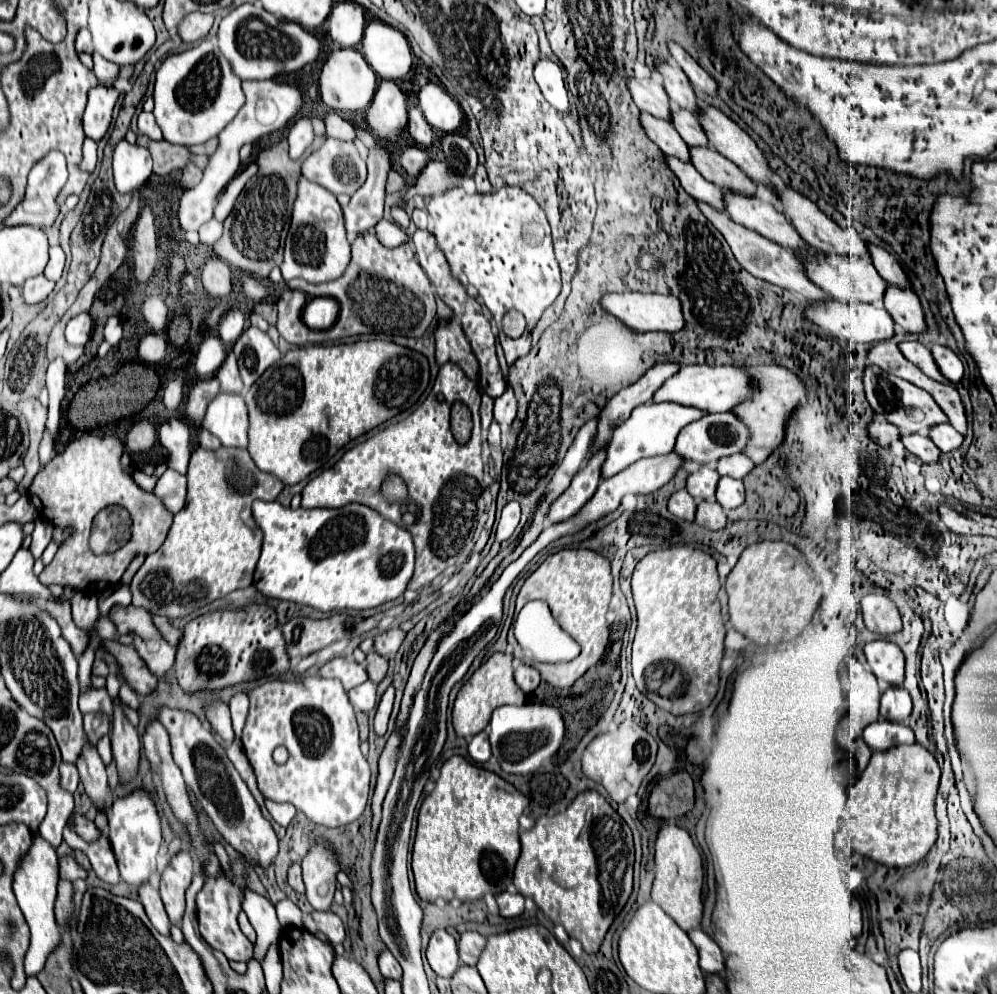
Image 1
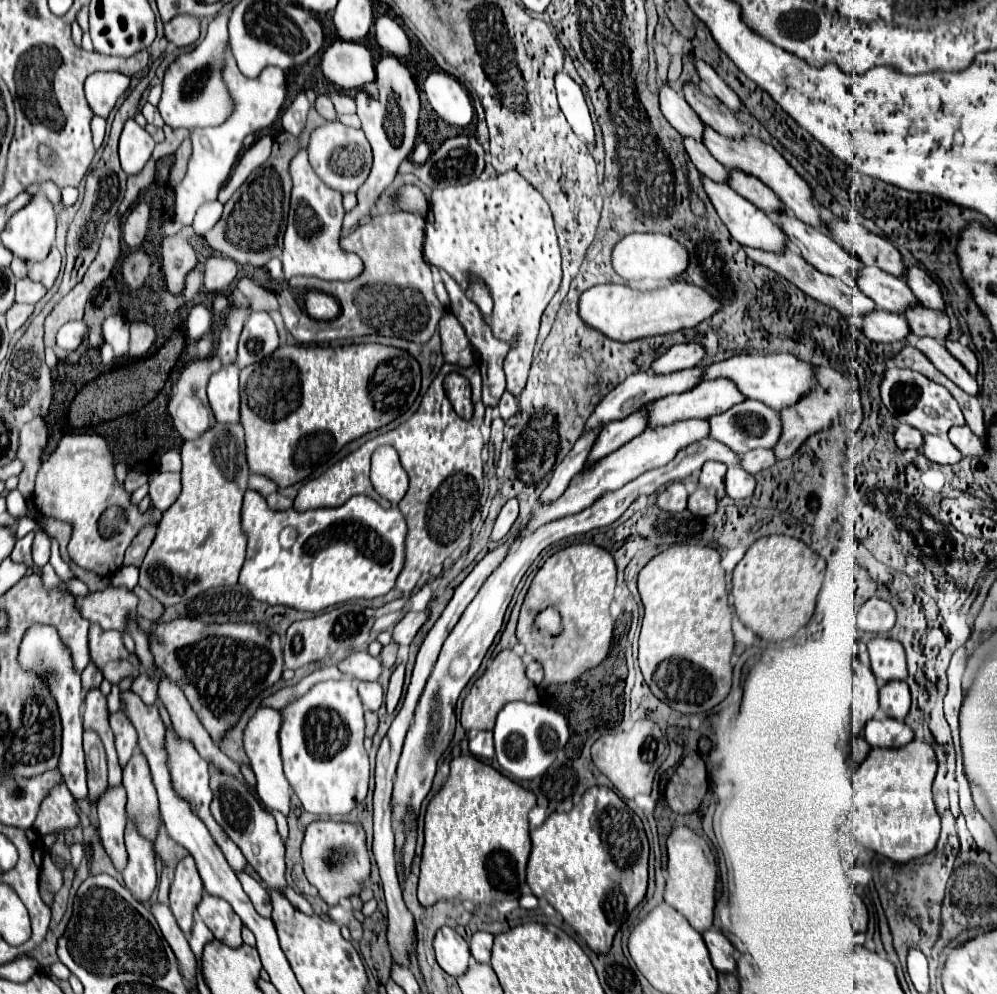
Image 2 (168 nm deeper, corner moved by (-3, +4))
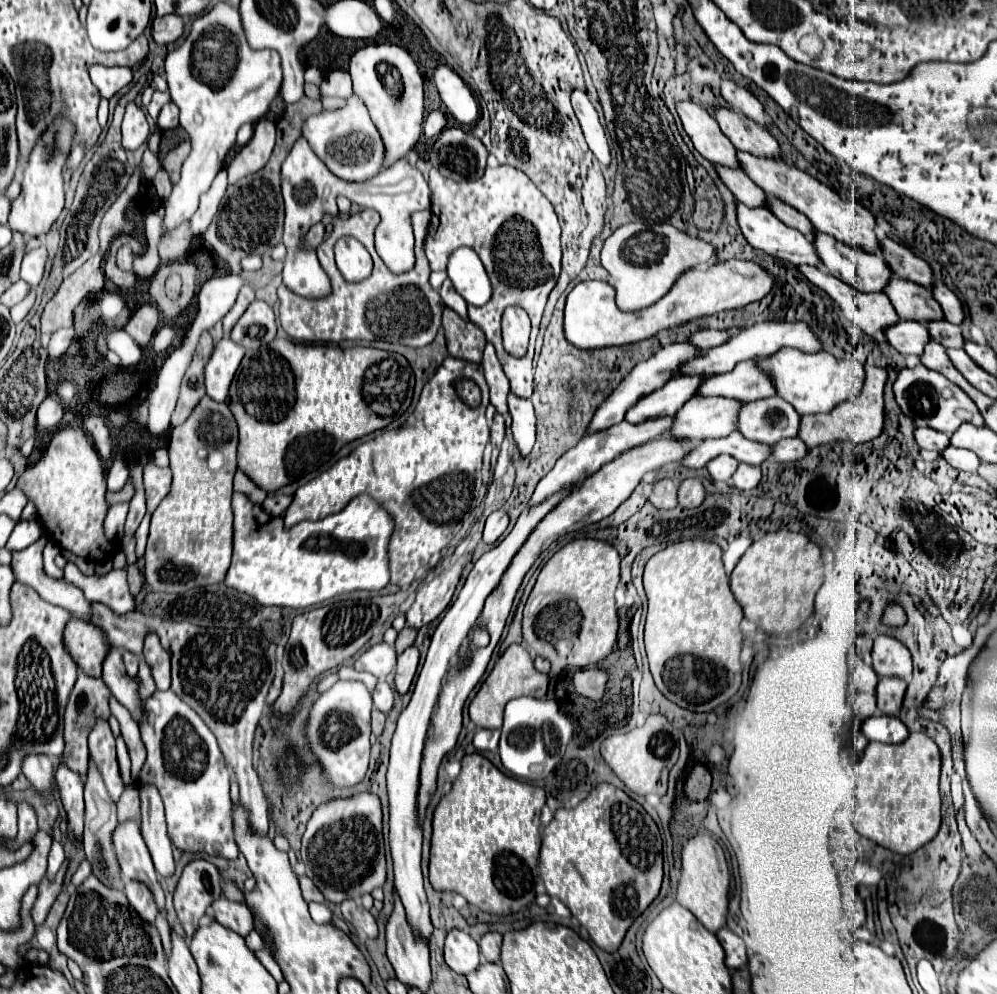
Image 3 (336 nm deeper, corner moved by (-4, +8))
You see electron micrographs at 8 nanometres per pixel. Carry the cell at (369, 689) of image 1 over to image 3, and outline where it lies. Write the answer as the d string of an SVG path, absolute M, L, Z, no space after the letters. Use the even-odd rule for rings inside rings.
M385 679L377 681L377 685L375 685L375 689L373 689L371 695L373 695L373 705L379 711L387 713L393 707L393 695L395 695L395 691L385 683Z

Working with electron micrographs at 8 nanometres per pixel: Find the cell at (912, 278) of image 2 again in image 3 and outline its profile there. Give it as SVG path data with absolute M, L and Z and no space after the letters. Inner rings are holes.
M935 281L933 287L931 287L931 293L935 297L935 301L941 305L943 309L943 315L949 323L955 323L955 325L961 325L963 321L963 307L957 299L957 295L941 281Z

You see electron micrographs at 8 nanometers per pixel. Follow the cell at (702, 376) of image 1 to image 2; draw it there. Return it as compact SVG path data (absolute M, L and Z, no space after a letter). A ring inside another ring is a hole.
M776 353L776 355L738 355L714 365L708 365L704 369L704 381L718 379L718 377L730 377L738 389L748 397L766 403L774 409L786 409L792 407L798 399L810 395L816 387L816 367L812 363L806 363L792 353Z

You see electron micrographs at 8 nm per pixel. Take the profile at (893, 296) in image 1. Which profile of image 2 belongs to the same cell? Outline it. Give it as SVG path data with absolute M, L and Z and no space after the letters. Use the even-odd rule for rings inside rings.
M914 307L906 313L908 325L916 337L934 337L938 341L946 341L950 333L950 319L940 313L926 307Z

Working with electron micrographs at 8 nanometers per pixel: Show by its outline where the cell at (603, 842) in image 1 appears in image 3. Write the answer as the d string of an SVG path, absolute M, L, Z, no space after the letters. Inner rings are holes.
M599 783L587 799L573 809L557 809L553 821L543 827L539 873L547 895L561 899L571 915L589 931L593 943L603 951L617 951L629 925L657 897L663 881L661 835L645 809L625 791L609 783Z

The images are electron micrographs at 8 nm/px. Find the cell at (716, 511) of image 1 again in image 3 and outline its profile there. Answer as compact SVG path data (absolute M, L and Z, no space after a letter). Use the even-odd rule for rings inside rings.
M685 479L679 485L679 505L685 509L699 507L699 503L703 503L705 497L707 497L707 493L699 479Z

